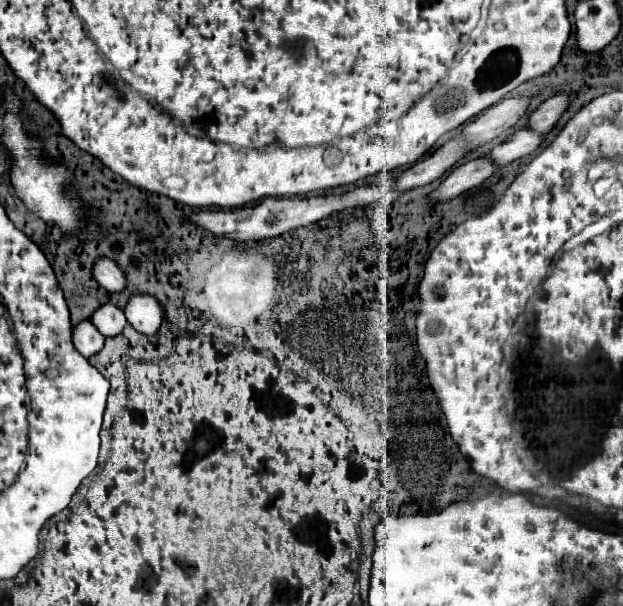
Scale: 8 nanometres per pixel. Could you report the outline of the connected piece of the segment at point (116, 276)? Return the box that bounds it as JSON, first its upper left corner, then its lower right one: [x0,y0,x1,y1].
[94,258,126,292]

